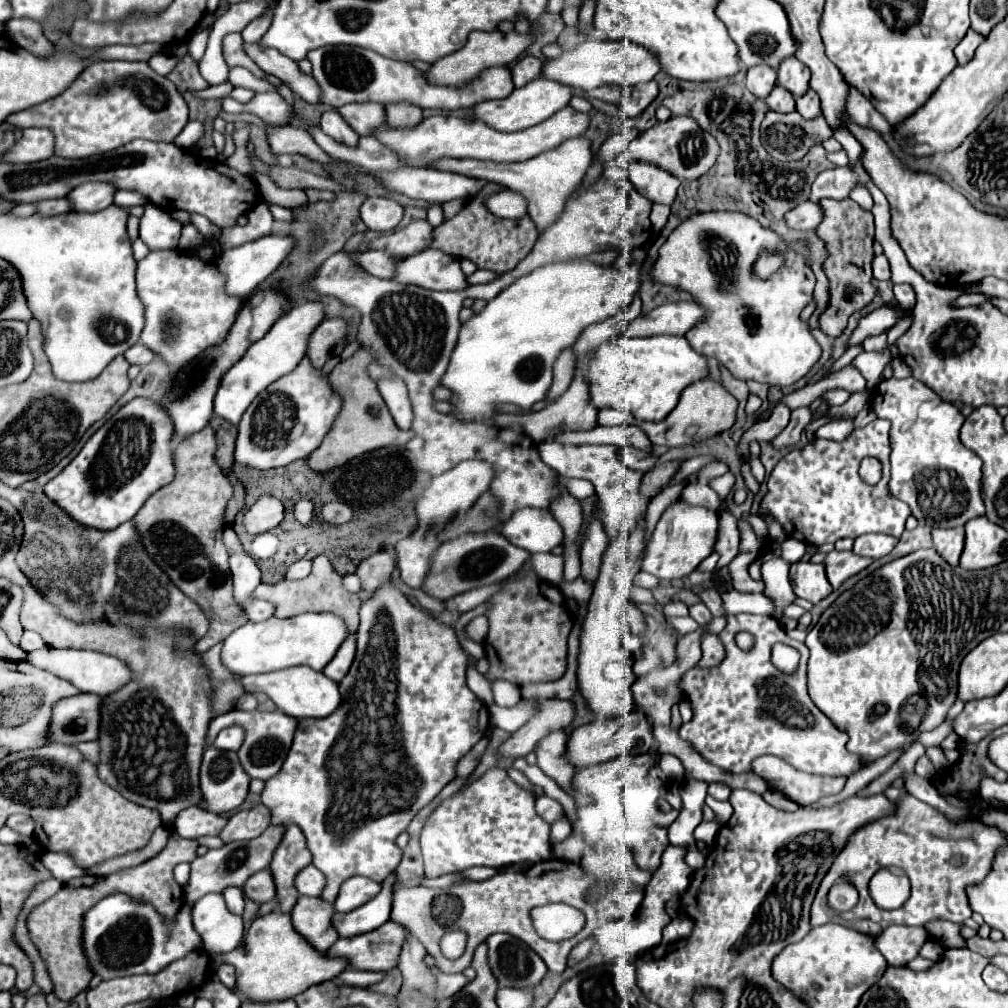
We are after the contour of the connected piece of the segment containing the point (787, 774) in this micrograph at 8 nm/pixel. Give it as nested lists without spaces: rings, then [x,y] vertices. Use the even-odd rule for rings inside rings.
[[[771,756],[757,758],[753,762],[753,770],[765,780],[771,780],[775,790],[783,792],[797,804],[809,804],[813,800],[819,800],[821,796],[837,794],[845,784],[845,778],[803,774],[787,766],[787,762],[783,762],[781,758],[771,758]]]

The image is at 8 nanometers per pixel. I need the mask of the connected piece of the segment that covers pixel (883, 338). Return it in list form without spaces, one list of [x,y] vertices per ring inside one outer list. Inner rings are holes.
[[[887,332],[865,338],[863,348],[865,348],[867,352],[881,352],[881,350],[885,350],[885,348],[887,348]]]

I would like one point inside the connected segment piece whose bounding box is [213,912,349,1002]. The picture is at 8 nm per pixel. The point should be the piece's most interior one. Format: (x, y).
(274, 962)

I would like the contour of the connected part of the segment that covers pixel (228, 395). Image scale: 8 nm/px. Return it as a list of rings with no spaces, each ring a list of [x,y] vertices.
[[[305,302],[293,306],[287,314],[283,314],[269,334],[265,334],[259,342],[255,342],[247,354],[223,376],[223,382],[215,396],[215,414],[229,420],[231,424],[237,424],[243,416],[243,412],[249,408],[249,404],[255,400],[255,396],[265,390],[269,384],[279,380],[281,376],[289,374],[305,356],[307,352],[307,340],[311,332],[323,322],[325,310],[321,302]]]

